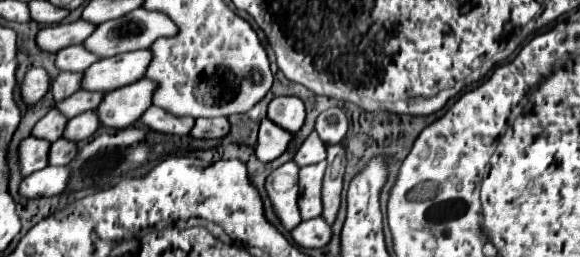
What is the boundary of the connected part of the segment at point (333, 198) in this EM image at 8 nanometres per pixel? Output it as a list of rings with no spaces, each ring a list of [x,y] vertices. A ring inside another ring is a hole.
[[[329,145],[327,147],[327,169],[325,169],[323,191],[321,191],[321,201],[323,201],[321,217],[329,225],[333,225],[335,215],[339,211],[343,175],[345,175],[345,151],[341,145]]]

